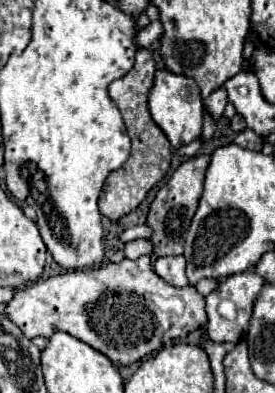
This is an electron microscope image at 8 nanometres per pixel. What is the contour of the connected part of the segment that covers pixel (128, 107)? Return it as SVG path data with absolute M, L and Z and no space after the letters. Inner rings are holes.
M139 47L135 53L133 69L125 77L121 77L109 85L109 97L119 107L127 133L131 137L129 159L119 169L115 169L115 173L109 173L109 177L103 185L101 197L99 197L99 211L111 221L117 221L123 215L135 211L137 205L151 191L151 187L163 179L163 175L167 173L169 163L171 163L171 145L167 141L167 135L157 127L157 123L151 119L149 109L147 109L147 97L153 87L153 77L155 77L153 51Z

